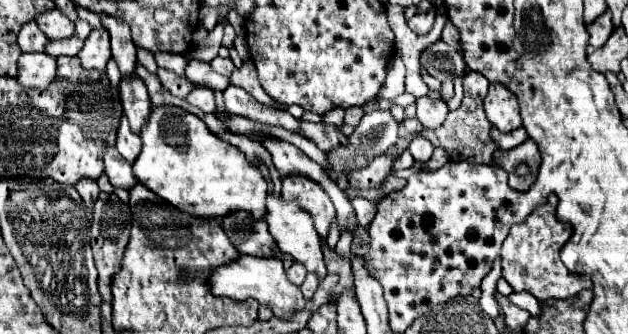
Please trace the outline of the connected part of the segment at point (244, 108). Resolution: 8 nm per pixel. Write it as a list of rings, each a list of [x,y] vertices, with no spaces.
[[[229,85],[223,91],[223,101],[229,113],[233,115],[241,115],[247,117],[251,121],[259,121],[259,123],[269,123],[269,125],[281,125],[289,131],[299,133],[299,119],[291,117],[287,111],[279,111],[275,107],[263,105],[259,101],[255,101],[245,89]]]

